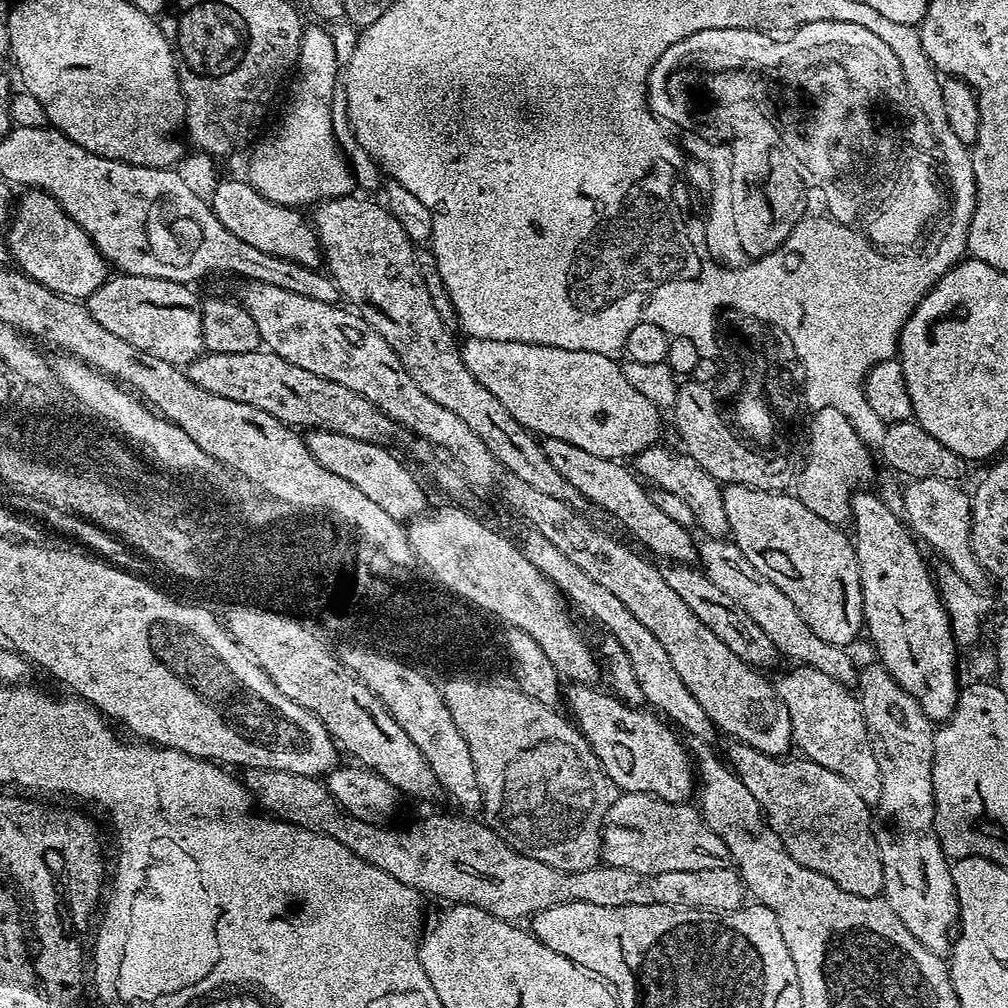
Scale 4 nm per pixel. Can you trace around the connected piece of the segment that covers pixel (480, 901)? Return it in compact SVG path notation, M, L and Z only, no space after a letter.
M248 768L243 771L242 782L257 800L257 803L263 804L265 811L278 818L288 820L292 824L301 825L303 828L314 829L316 832L324 833L328 837L334 838L349 850L349 853L354 857L358 857L365 865L375 869L382 869L384 872L390 874L392 877L404 882L406 885L415 889L421 894L429 892L432 896L437 896L440 900L448 900L444 902L451 902L452 904L469 904L470 906L478 906L482 910L486 910L490 915L498 917L499 920L507 920L509 922L520 922L520 919L531 918L537 912L542 910L550 910L550 906L562 906L562 902L594 902L594 906L646 906L647 904L665 904L671 908L699 908L701 912L732 912L734 909L741 907L746 900L746 889L744 881L740 879L740 873L736 871L735 867L725 866L722 868L711 868L710 870L670 870L666 874L638 874L634 870L622 870L618 866L610 866L604 864L594 868L587 868L586 870L578 870L577 872L563 872L554 866L546 866L542 862L538 862L538 858L530 858L526 854L516 852L510 845L498 835L494 829L488 827L487 823L481 822L476 818L469 818L467 815L459 814L460 816L428 816L425 820L420 820L414 824L408 825L406 828L390 828L388 824L376 824L366 822L365 819L360 819L356 815L350 814L344 807L330 794L327 785L321 783L317 777L289 774L285 771L262 771L259 768Z

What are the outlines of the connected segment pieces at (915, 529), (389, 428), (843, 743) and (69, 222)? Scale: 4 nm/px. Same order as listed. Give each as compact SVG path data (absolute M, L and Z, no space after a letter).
M938 478L912 480L909 485L904 492L904 512L902 511L909 529L925 545L928 543L944 559L943 563L953 568L967 584L980 586L986 580L986 573L972 549L971 495L967 491L964 493L959 483Z
M267 350L246 354L205 351L186 365L186 371L194 386L234 402L258 406L258 410L266 410L266 414L274 414L274 418L300 430L337 432L371 444L388 442L398 430L395 420L350 386L310 374L310 370L302 370L302 366L294 366L294 362L286 362Z
M792 666L792 669L780 681L775 681L774 687L780 696L780 701L788 708L795 747L797 749L800 747L804 751L801 753L818 766L826 766L826 770L834 770L834 774L846 778L850 786L858 790L858 798L862 798L862 802L870 806L879 805L882 798L882 770L870 746L868 727L860 709L857 693L851 687L822 674L822 670L803 666Z
M28 190L23 193L20 205L15 205L10 216L10 223L7 225L8 237L6 243L11 259L18 265L19 271L29 276L31 280L37 280L42 286L46 286L50 291L56 292L59 296L67 296L70 300L87 301L98 286L102 286L104 281L109 279L110 265L105 260L104 255L94 246L92 239L62 210L59 202L48 192L43 190Z

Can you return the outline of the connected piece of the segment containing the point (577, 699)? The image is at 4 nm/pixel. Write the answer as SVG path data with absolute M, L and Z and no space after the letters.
M573 683L571 687L572 689L570 689L569 692L567 689L566 692L566 706L568 702L569 708L569 710L567 709L567 711L574 717L574 723L576 727L579 728L580 733L582 733L582 735L584 735L584 737L586 738L586 742L594 750L594 754L600 760L600 765L602 765L604 768L605 776L608 777L609 781L611 781L611 783L615 785L615 787L617 784L617 786L620 787L620 790L623 790L624 792L645 792L646 794L650 794L651 796L657 796L657 798L659 798L660 800L665 800L666 802L670 802L671 804L683 804L689 799L688 795L691 794L692 788L694 792L694 764L690 759L689 749L687 752L687 750L684 749L683 742L680 741L678 737L676 737L676 734L678 735L678 732L675 727L669 726L667 723L665 723L665 721L661 719L661 717L657 715L655 711L645 710L646 712L643 712L643 710L640 708L632 708L636 706L633 706L631 703L625 702L609 694L607 691L604 691L605 693L595 692L597 689L587 684Z

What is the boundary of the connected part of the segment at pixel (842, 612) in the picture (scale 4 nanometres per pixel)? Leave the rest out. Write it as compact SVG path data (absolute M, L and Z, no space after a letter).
M741 484L723 485L724 505L726 506L726 518L732 543L738 546L738 550L802 614L806 626L831 644L852 646L859 636L865 631L864 607L862 606L862 582L858 574L858 558L856 557L856 545L844 533L843 527L826 522L814 514L814 510L807 508L799 496L789 494L787 491L767 492Z

